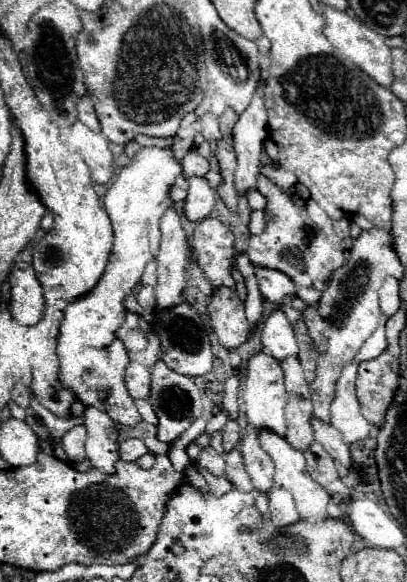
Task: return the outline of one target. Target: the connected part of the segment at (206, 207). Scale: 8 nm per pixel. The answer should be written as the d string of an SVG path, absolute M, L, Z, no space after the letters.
M190 177L188 183L190 187L184 201L184 213L190 221L200 221L214 209L214 191L210 189L206 177Z

